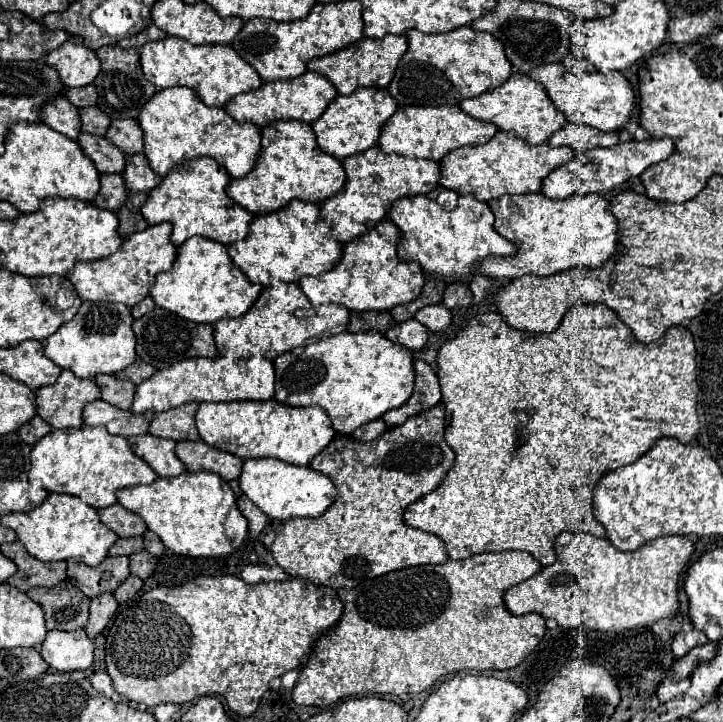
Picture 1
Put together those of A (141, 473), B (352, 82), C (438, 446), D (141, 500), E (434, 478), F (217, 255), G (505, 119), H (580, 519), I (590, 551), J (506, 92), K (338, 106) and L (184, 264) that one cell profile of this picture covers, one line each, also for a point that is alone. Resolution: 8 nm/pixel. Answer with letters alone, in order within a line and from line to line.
A
B
C E
D
F L
G J
H
I
K

